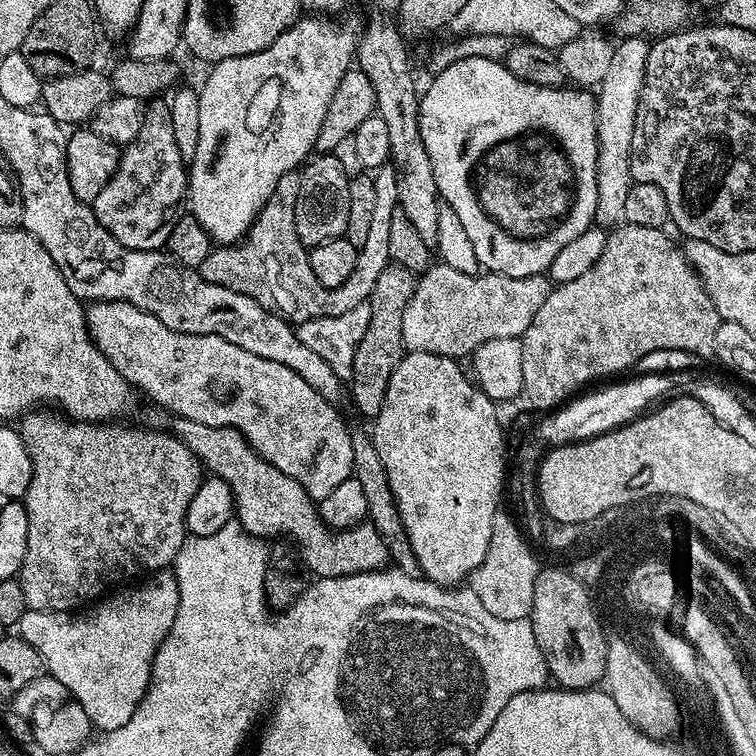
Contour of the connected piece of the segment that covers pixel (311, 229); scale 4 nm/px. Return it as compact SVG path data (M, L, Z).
M316 154L303 165L298 190L298 202L294 206L294 226L298 230L298 238L305 248L311 250L322 242L341 239L348 231L350 222L350 172L342 166L335 154Z

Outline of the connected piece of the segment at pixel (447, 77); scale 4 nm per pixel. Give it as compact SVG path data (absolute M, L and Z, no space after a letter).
M466 58L465 61L447 66L431 77L432 85L423 89L420 98L420 129L426 154L430 154L430 166L434 166L434 182L438 182L441 201L462 218L462 227L474 242L474 252L478 254L481 269L496 272L510 278L526 278L547 273L550 265L558 258L563 248L574 242L582 233L593 227L598 206L598 126L596 125L596 99L591 91L579 86L547 88L522 82L508 69L507 63L492 61L490 58Z

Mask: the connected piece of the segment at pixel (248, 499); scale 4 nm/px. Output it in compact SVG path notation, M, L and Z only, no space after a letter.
M177 419L175 423L175 435L198 457L201 465L209 473L220 476L228 483L236 503L235 519L251 536L287 537L298 549L309 573L320 578L378 572L389 563L384 535L375 525L371 522L361 522L354 528L329 528L320 517L317 501L308 497L306 490L297 480L282 474L278 466L259 456L237 428L215 428L202 422L182 419Z

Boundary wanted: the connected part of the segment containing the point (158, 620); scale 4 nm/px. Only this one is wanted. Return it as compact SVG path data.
M171 571L151 573L133 584L133 588L113 591L112 600L101 599L92 606L97 608L77 612L29 610L18 625L20 639L38 650L47 675L66 686L69 697L86 710L93 729L101 733L130 722L148 689L154 658L170 634L170 626L174 626L174 614L178 614L178 582Z

